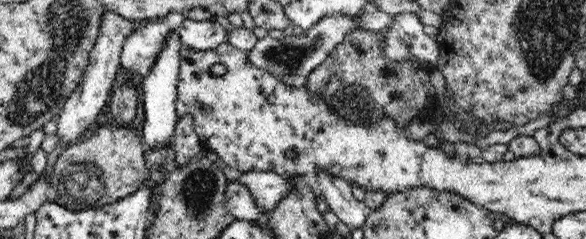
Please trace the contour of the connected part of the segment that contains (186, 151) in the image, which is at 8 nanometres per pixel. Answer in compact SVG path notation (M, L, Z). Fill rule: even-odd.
M187 116L178 119L175 137L171 141L178 167L185 166L193 160L197 160L203 151L203 145L198 134L194 131L192 119Z

